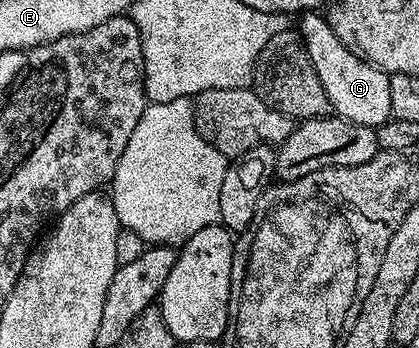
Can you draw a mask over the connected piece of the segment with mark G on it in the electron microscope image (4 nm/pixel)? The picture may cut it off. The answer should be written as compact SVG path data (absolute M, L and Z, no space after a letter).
M328 23L313 24L303 32L305 49L315 66L315 74L319 74L319 82L323 82L323 90L327 90L329 107L344 120L362 124L371 129L384 124L391 116L391 86L389 85L390 73L374 64L361 60L335 34Z

